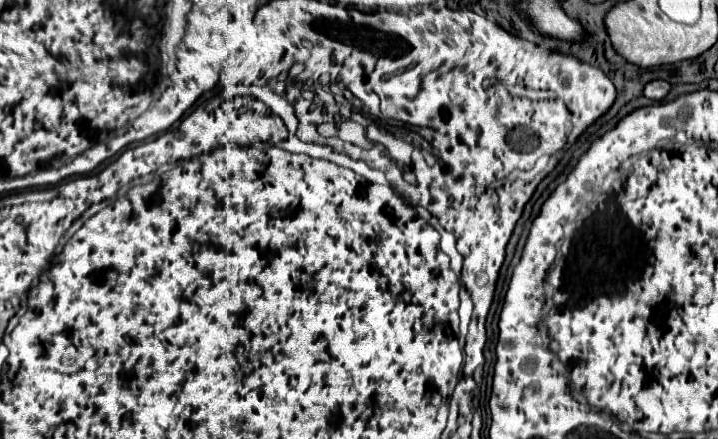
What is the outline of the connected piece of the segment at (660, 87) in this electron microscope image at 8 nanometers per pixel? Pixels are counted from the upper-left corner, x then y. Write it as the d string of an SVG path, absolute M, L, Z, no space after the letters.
M653 80L653 82L649 82L645 86L645 96L649 100L659 102L659 100L663 100L669 94L669 90L671 90L671 84L669 82L665 82L665 80Z

